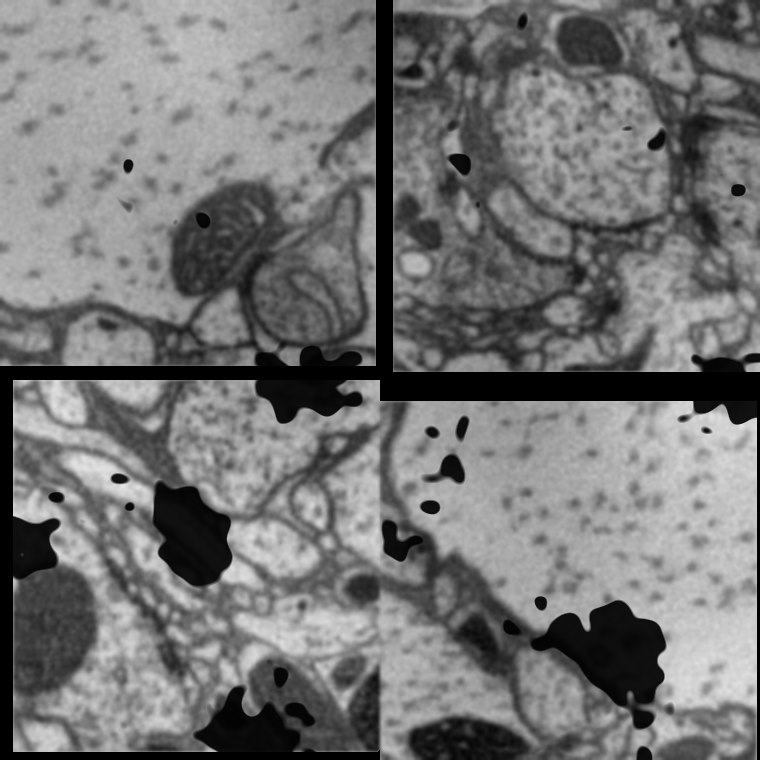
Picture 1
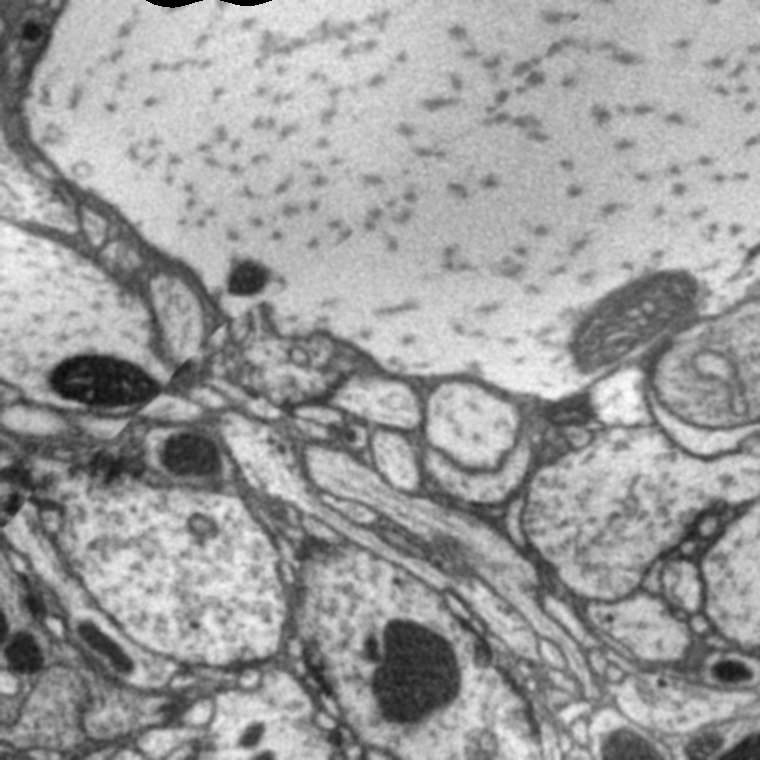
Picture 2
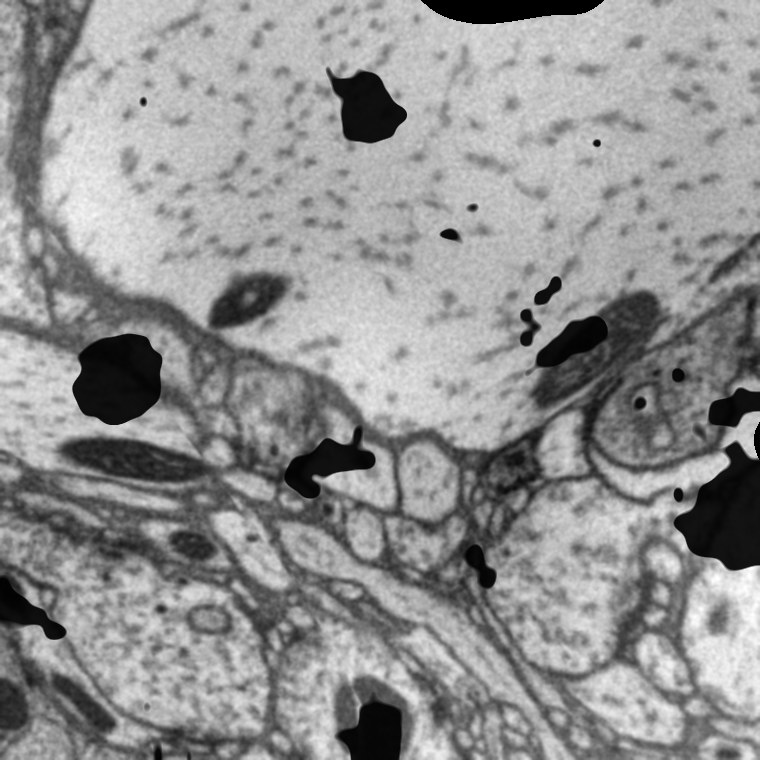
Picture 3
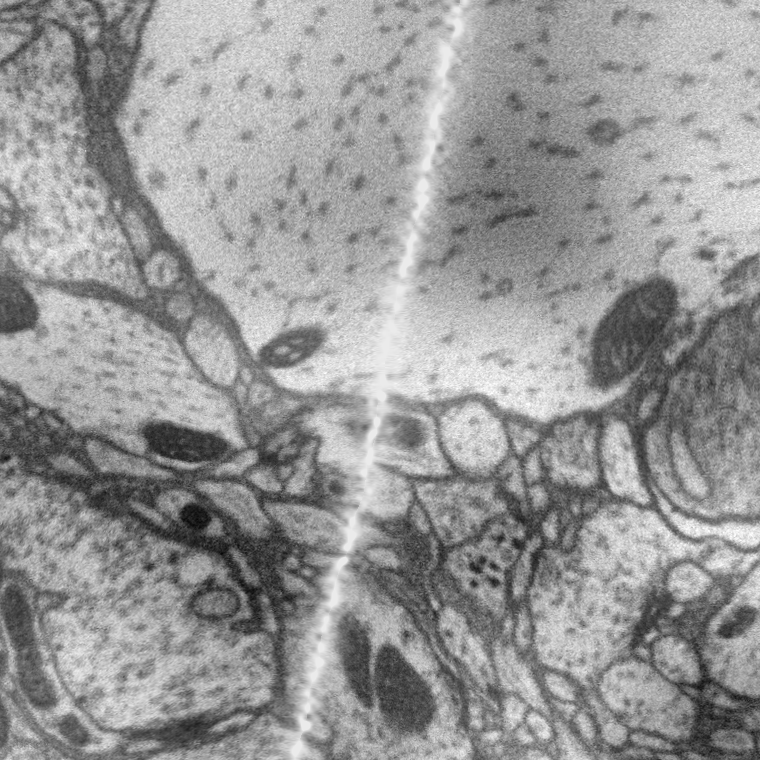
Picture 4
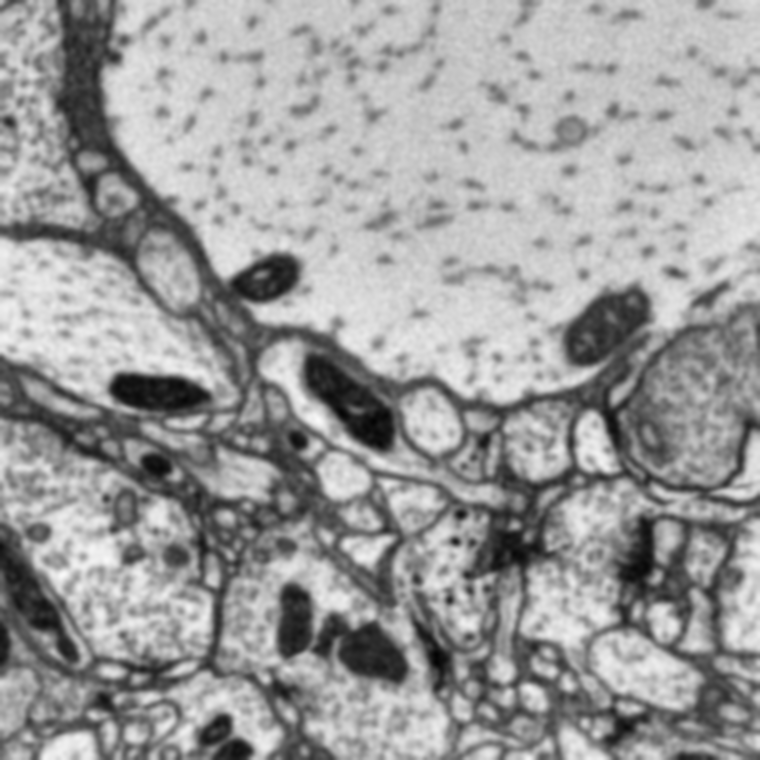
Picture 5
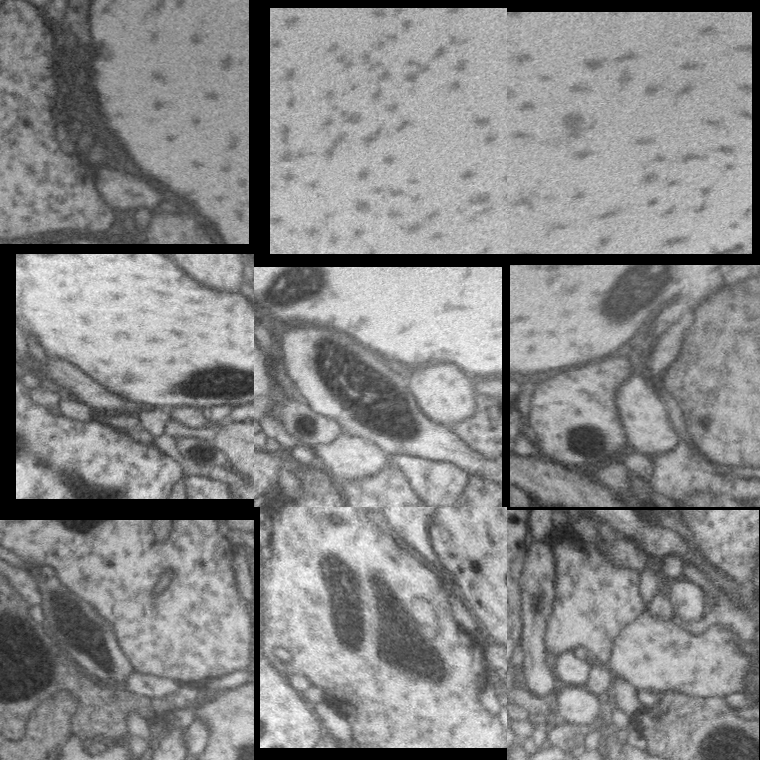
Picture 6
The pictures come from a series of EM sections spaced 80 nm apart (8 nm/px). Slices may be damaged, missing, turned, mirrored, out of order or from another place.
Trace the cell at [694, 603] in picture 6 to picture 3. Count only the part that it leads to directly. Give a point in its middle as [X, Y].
[659, 657]

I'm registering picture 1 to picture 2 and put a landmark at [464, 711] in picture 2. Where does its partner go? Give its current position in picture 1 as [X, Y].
[98, 658]

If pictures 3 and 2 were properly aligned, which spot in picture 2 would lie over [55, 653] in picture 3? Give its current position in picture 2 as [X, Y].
[66, 591]

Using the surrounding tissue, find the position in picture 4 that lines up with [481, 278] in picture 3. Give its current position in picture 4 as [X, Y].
[508, 255]

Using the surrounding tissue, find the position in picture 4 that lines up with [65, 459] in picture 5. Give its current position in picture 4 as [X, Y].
[107, 514]

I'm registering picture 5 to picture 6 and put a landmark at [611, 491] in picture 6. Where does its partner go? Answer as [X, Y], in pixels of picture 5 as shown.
[566, 515]

